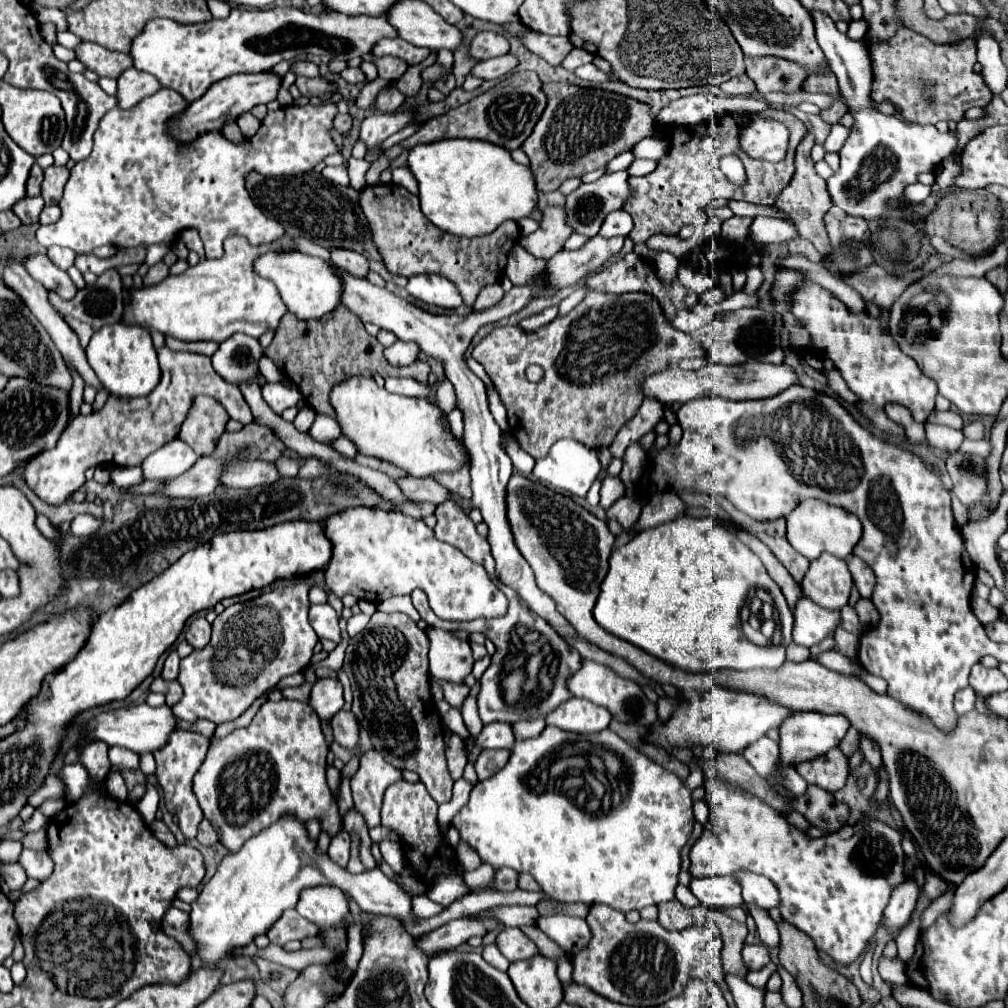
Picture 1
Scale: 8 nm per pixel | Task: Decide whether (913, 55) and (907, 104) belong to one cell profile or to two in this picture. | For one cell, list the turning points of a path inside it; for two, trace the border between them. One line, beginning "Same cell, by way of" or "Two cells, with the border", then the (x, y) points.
Same cell, by way of (908, 104)

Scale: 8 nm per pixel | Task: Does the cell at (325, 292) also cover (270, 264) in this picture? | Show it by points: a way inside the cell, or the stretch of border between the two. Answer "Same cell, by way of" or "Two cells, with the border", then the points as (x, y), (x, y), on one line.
Same cell, by way of (312, 274)

